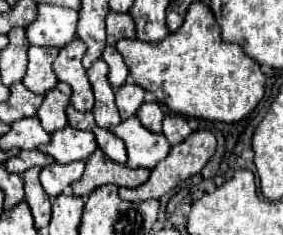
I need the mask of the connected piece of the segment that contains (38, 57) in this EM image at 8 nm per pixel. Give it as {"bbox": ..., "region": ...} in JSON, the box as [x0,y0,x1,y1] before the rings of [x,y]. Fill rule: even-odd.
{"bbox":[22,46,58,94],"region":[[[32,46],[28,50],[28,72],[22,80],[22,84],[36,92],[44,94],[48,88],[56,88],[58,80],[56,74],[52,72],[52,60],[56,60],[56,48],[42,48],[42,46]]]}

